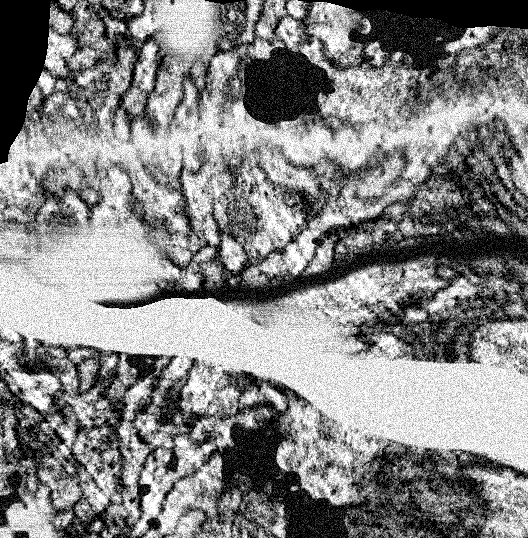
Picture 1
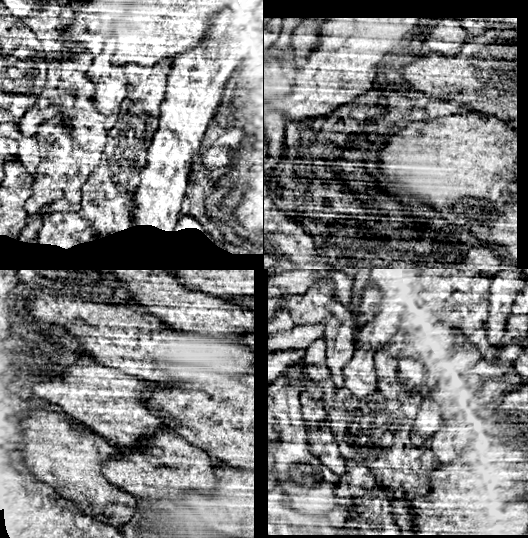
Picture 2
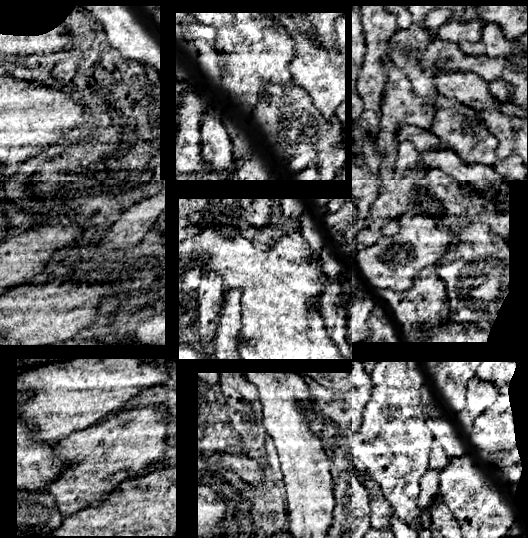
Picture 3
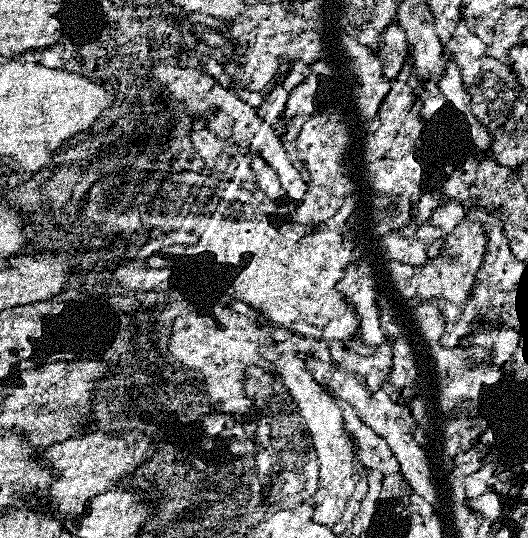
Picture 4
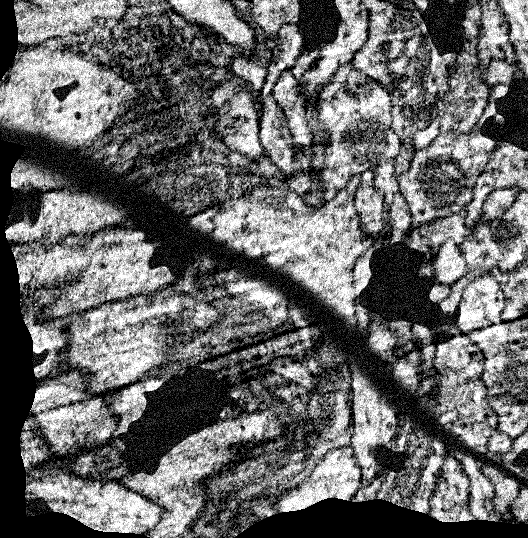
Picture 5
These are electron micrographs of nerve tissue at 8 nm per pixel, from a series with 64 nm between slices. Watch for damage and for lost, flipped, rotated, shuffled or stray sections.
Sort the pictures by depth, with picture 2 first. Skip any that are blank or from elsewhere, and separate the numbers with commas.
2, 3, 5, 4, 1

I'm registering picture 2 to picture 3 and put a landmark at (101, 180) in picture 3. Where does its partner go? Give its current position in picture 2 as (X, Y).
(372, 234)

